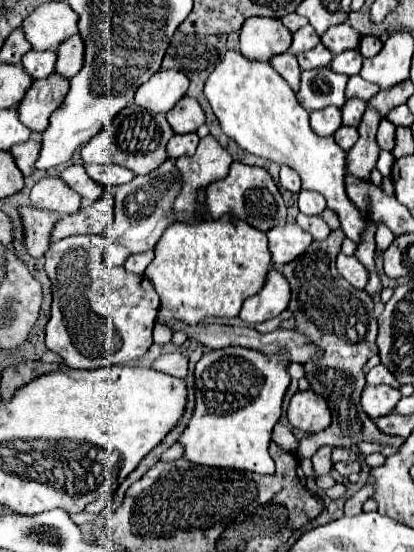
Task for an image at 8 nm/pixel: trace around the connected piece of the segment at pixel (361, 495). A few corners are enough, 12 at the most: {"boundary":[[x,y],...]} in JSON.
{"boundary":[[372,482],[346,500],[344,514],[356,516],[372,496]]}

